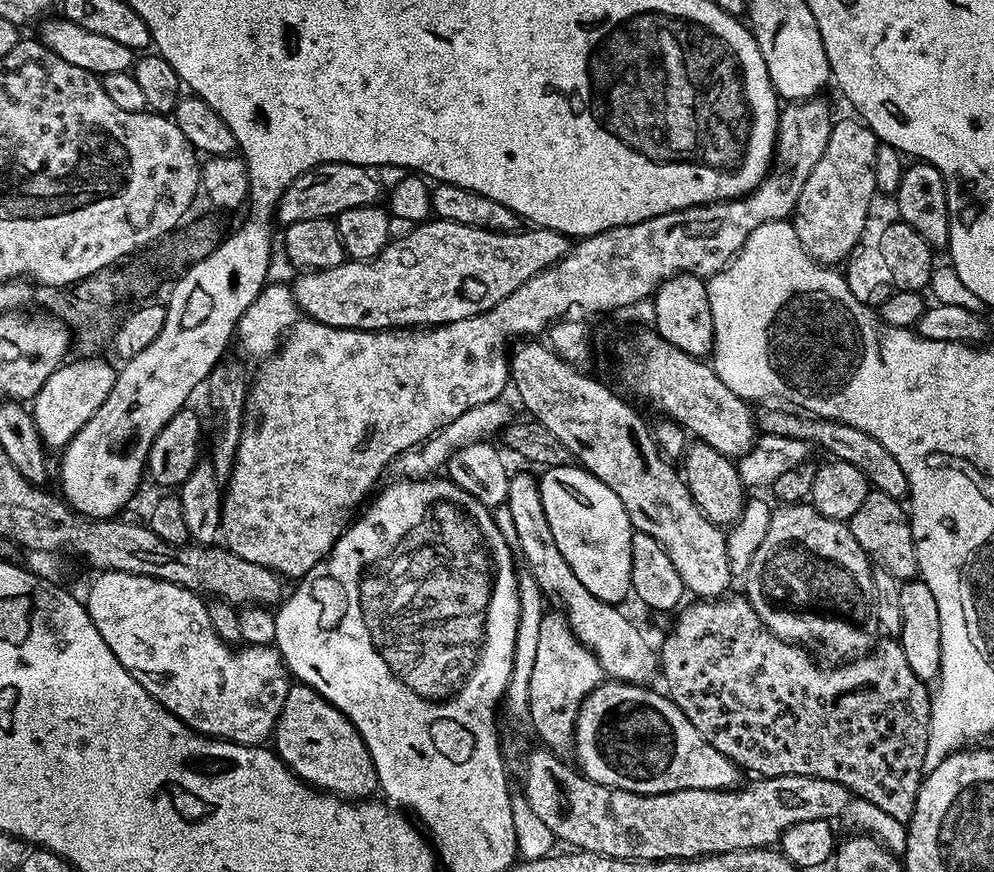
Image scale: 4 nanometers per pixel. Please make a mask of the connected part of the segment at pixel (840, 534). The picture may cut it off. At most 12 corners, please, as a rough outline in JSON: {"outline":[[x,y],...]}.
{"outline":[[785,504],[743,573],[779,640],[839,666],[878,643],[870,557]]}

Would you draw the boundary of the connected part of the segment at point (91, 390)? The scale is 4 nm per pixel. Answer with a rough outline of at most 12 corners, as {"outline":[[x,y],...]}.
{"outline":[[65,362],[30,404],[49,449],[64,449],[114,390],[117,369]]}

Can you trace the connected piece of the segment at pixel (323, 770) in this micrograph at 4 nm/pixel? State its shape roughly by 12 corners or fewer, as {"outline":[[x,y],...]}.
{"outline":[[293,683],[274,751],[304,783],[346,800],[380,783],[358,730]]}

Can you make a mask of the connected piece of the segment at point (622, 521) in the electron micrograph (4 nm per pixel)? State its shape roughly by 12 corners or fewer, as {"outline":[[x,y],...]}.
{"outline":[[582,467],[546,468],[542,510],[594,598],[632,590],[626,506]]}

